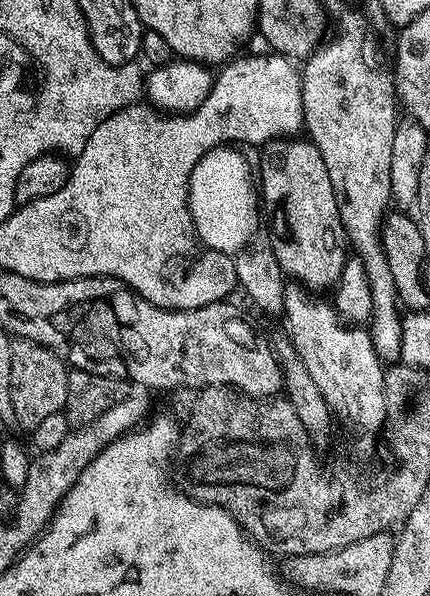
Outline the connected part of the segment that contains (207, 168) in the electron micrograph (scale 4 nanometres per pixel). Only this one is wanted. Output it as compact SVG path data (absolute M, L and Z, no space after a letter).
M230 145L213 147L197 163L189 179L189 209L199 242L207 249L237 254L255 238L260 197L247 159Z

